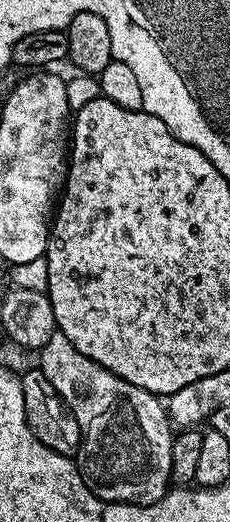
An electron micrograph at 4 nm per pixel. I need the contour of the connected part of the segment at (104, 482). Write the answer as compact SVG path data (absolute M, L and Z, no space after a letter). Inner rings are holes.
M55 332L53 339L49 339L49 343L45 343L45 347L38 350L37 361L38 368L42 369L45 379L49 379L49 383L55 388L59 395L59 400L67 406L75 422L79 424L79 435L81 444L77 450L78 467L80 473L83 474L83 481L93 491L93 495L97 495L103 501L118 501L121 505L152 505L162 499L162 497L172 488L171 468L173 467L173 443L175 442L175 433L171 424L171 418L167 415L167 406L156 394L145 391L141 387L133 387L133 383L129 383L125 379L121 379L117 375L113 375L105 367L101 367L92 357L81 355L81 351L77 351L77 347L73 347L73 343L69 343L69 339L63 333Z

